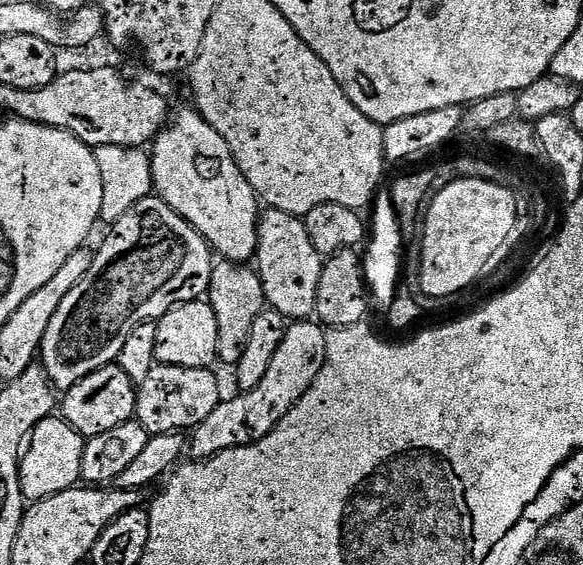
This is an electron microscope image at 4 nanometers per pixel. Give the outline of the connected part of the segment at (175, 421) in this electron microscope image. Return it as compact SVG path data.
M157 363L149 375L138 382L134 420L139 421L141 427L145 427L145 431L152 437L166 433L186 434L195 429L205 423L207 416L213 415L221 400L219 381L213 374L211 369Z

